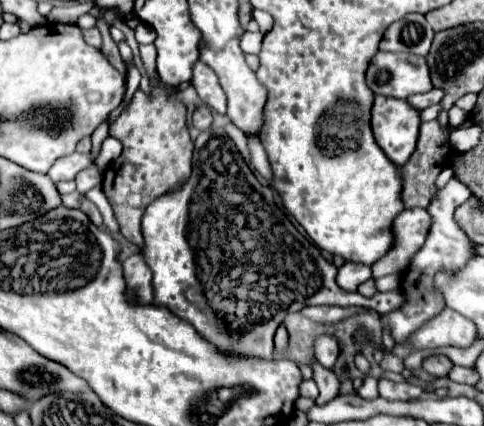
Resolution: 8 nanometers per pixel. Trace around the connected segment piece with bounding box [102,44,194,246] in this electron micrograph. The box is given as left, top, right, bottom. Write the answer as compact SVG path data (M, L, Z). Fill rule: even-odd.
M152 44L140 46L140 56L144 62L144 68L150 78L152 92L144 94L138 90L130 102L130 106L118 116L118 120L110 126L110 136L118 138L126 146L126 154L122 150L120 158L114 160L106 172L102 182L102 192L112 204L114 218L120 226L120 232L126 240L142 246L140 236L140 220L146 210L146 206L156 198L170 190L180 188L190 172L192 172L192 150L194 142L188 134L186 124L186 106L182 100L174 96L172 90L160 88L156 84L156 48Z

